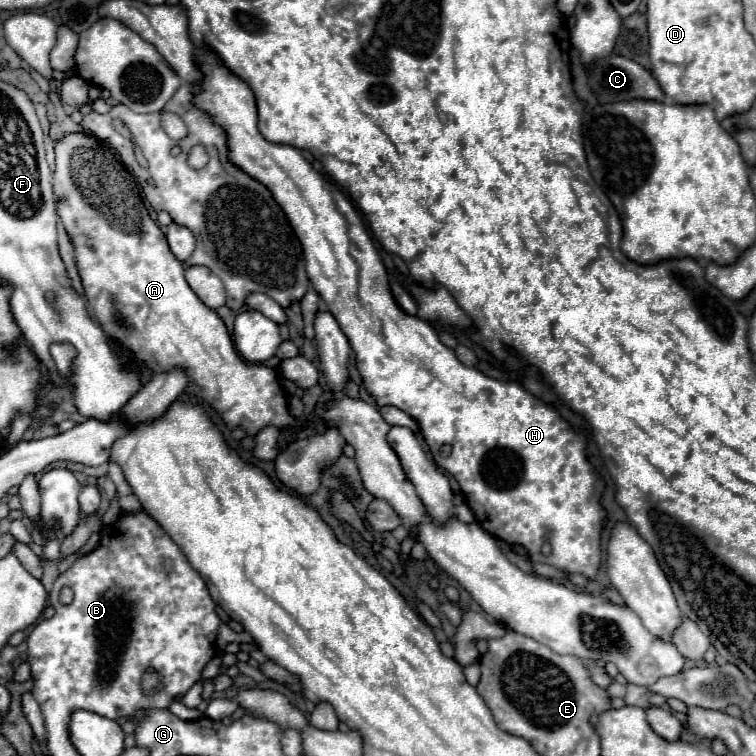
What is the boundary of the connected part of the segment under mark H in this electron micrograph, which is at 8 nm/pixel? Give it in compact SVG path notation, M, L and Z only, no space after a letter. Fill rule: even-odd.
M205 48L195 52L195 60L201 68L203 80L197 86L193 104L197 104L203 112L209 112L213 122L223 128L229 144L229 162L255 180L261 180L261 184L273 192L277 204L281 204L293 232L297 232L297 238L301 240L307 276L321 300L327 304L327 310L337 318L341 330L349 338L357 356L357 368L371 398L379 406L395 406L417 420L435 462L459 482L481 528L503 542L525 546L533 562L545 562L555 568L565 568L593 578L602 563L601 531L607 513L599 504L603 482L597 478L587 460L585 440L581 440L583 434L571 430L559 412L539 402L537 396L521 388L517 382L493 380L475 368L463 366L455 358L455 352L439 340L439 334L425 320L401 312L389 292L389 274L381 256L377 254L359 212L347 196L331 180L327 180L327 176L313 170L297 148L271 144L261 136L257 130L257 104L249 84L245 84L239 76L233 76L233 72L229 72L221 60ZM545 540L551 544L551 554L547 556L541 552Z

